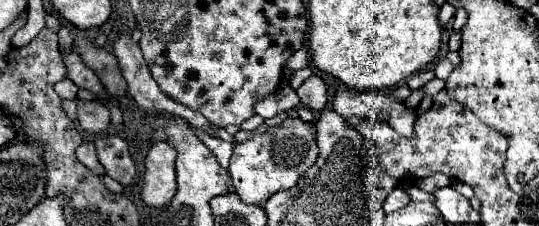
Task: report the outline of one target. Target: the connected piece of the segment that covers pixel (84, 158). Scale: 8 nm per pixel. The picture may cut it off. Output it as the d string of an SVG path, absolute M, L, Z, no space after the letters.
M84 141L84 143L78 147L76 157L78 157L92 173L96 173L96 175L104 175L104 173L106 173L104 167L100 165L98 157L96 157L96 149L94 149L94 143L92 143L92 141L90 141L90 143Z

